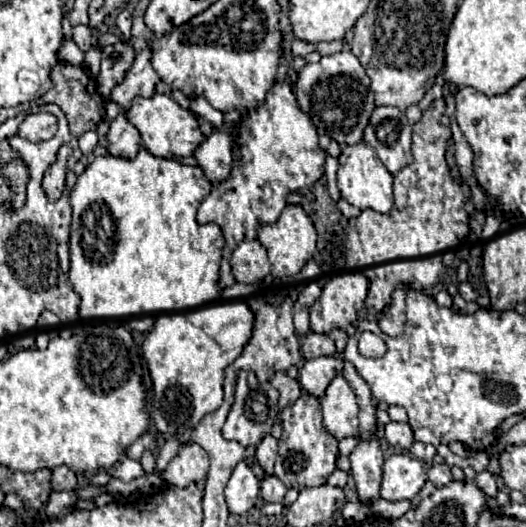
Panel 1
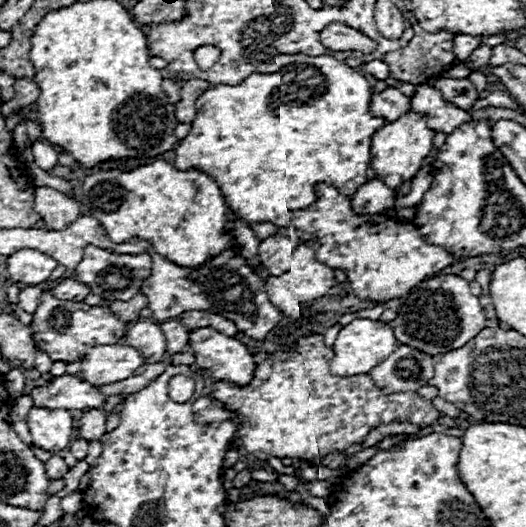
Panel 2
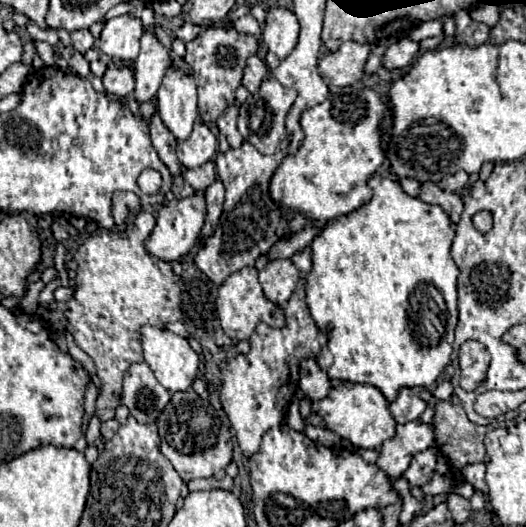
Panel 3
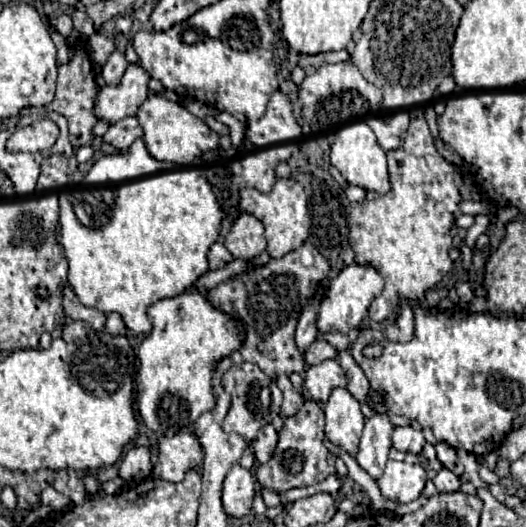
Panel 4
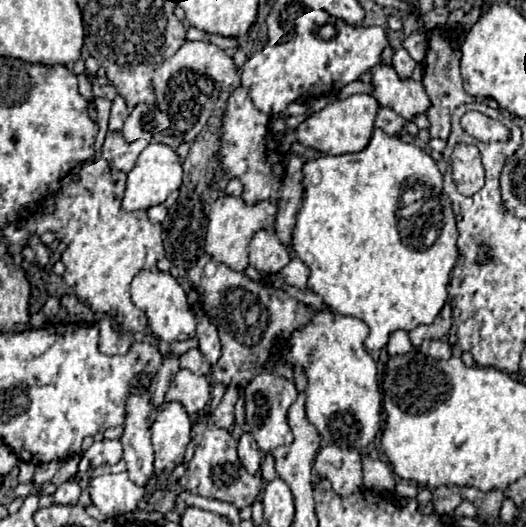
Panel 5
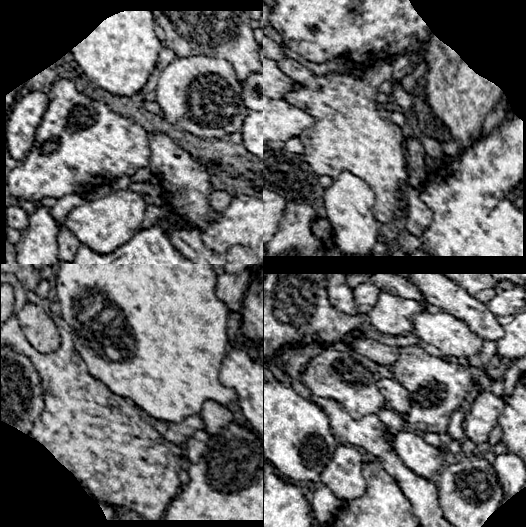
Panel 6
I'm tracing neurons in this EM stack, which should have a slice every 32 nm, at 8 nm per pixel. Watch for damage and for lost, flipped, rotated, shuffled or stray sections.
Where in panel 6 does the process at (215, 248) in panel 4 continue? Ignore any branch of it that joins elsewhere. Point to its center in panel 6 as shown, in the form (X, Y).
(231, 288)

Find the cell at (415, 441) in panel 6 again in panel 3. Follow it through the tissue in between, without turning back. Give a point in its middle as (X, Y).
(279, 35)

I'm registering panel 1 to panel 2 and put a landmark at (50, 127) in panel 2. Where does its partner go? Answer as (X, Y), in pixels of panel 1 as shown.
(102, 460)

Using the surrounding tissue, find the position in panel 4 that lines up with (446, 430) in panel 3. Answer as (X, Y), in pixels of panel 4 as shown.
(89, 107)

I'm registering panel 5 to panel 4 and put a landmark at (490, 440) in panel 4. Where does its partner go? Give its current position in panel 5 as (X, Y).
(24, 451)

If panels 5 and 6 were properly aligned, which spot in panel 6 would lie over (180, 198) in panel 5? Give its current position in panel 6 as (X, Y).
(263, 151)

